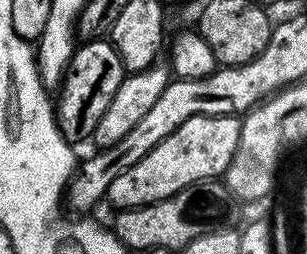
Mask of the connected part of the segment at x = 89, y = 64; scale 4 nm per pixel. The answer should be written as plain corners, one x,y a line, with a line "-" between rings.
106,38
93,39
83,44
76,50
68,73
64,76
61,85
63,91
59,101
57,99
56,114
60,124
60,132
72,143
78,142
79,135
84,131
85,125
81,113
89,117
90,124
98,124
104,111
114,99
116,92
127,78
127,72
120,59
119,52
110,40

